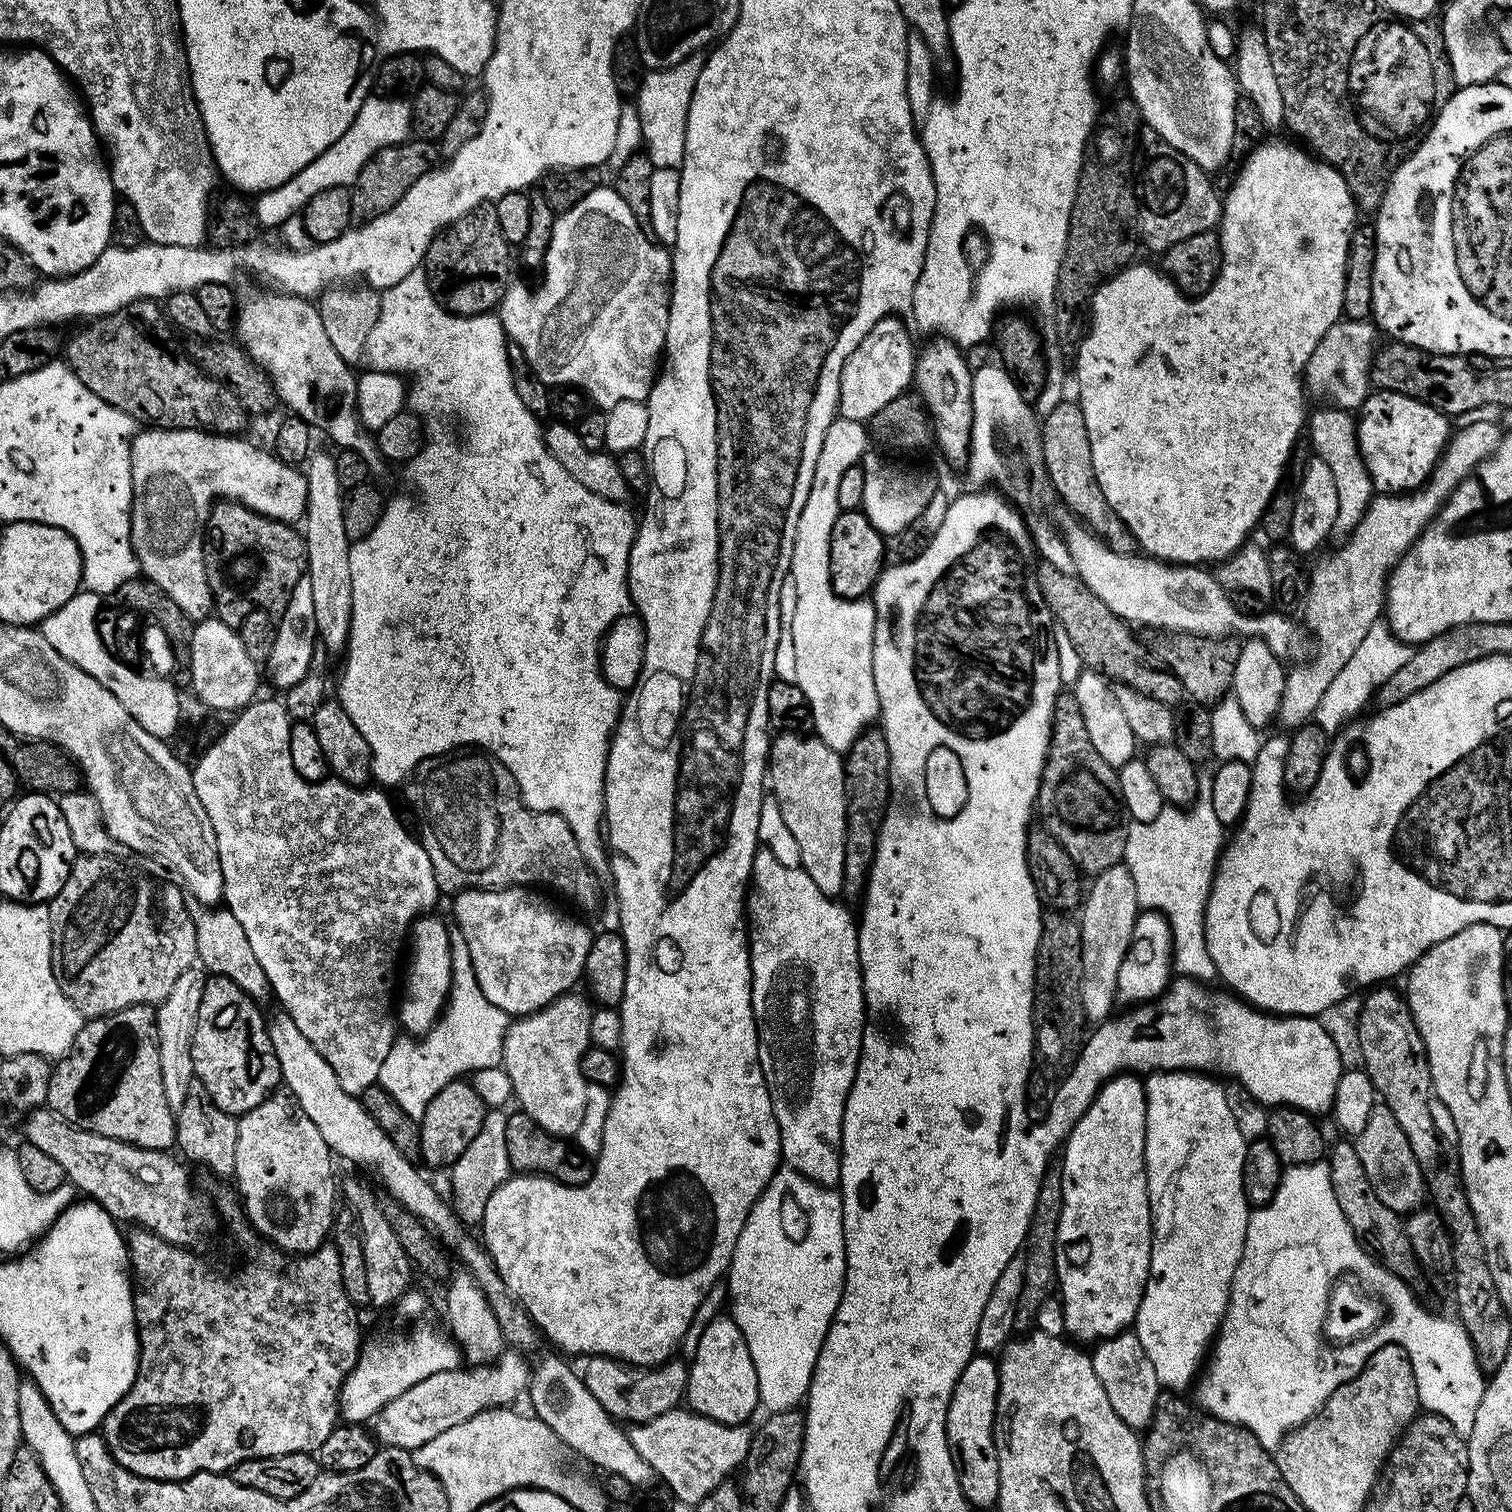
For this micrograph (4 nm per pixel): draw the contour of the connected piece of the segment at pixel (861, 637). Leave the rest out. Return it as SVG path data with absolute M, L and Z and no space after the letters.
M837 418L833 420L832 425L826 430L826 438L822 438L822 451L818 454L818 466L814 466L814 482L810 482L810 494L806 494L806 506L802 506L802 514L798 514L798 530L794 530L794 550L792 551L792 566L790 575L792 576L795 589L797 590L797 605L794 607L794 618L792 619L792 634L795 651L795 673L797 674L796 685L802 690L802 694L808 703L808 709L812 711L812 726L815 735L822 742L826 742L826 746L830 746L830 750L844 754L847 753L848 747L862 735L867 732L869 727L877 723L880 714L880 699L878 698L878 690L874 686L874 622L876 621L876 611L872 605L871 599L847 600L838 594L834 594L832 583L830 582L830 530L834 530L834 522L838 522L841 509L838 506L838 486L846 470L850 470L850 466L860 464L866 453L869 451L870 432L867 427L859 420L845 420Z

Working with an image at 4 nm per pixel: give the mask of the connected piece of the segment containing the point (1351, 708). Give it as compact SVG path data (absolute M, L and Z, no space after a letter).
M1379 620L1370 626L1370 631L1362 638L1350 661L1346 662L1337 677L1330 682L1326 693L1316 707L1313 721L1324 732L1335 734L1343 728L1344 724L1357 717L1359 712L1368 702L1371 703L1373 696L1379 688L1385 684L1408 660L1410 660L1413 647L1397 639L1392 633L1387 621Z

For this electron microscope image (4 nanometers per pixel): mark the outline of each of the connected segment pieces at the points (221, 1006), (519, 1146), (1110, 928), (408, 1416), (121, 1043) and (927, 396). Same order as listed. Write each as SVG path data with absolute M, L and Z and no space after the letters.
M212 976L205 979L202 990L202 1002L198 1006L198 1022L194 1026L192 1039L192 1071L195 1079L206 1086L206 1094L210 1094L212 1101L224 1112L234 1117L241 1117L244 1113L254 1110L254 1106L266 1099L281 1083L280 1063L274 1054L274 1046L270 1042L268 1024L259 1012L257 1001L245 994L230 978Z
M522 1110L509 1111L506 1122L506 1149L509 1155L509 1166L516 1174L547 1176L560 1184L579 1186L592 1177L593 1161L585 1156L575 1143L563 1136L552 1136L542 1130Z
M1121 862L1110 866L1106 870L1095 873L1092 890L1087 891L1082 904L1084 913L1078 916L1080 925L1080 1005L1084 1011L1085 1021L1103 1022L1113 1015L1112 1007L1118 1003L1116 987L1119 972L1128 953L1128 947L1134 934L1134 922L1142 909L1138 902L1138 890L1134 886L1134 878L1130 874L1127 864Z
M508 1348L491 1364L470 1366L452 1371L438 1371L436 1374L424 1378L417 1385L410 1386L404 1394L399 1394L398 1398L394 1398L375 1415L374 1424L376 1424L377 1436L375 1439L377 1441L380 1439L381 1445L390 1448L415 1450L421 1448L426 1442L430 1442L430 1438L438 1438L438 1434L445 1433L453 1426L461 1425L462 1422L468 1421L480 1412L511 1405L508 1403L514 1401L519 1395L521 1397L527 1391L530 1382L532 1368L531 1365L528 1366L523 1356L525 1355L521 1351Z
M135 1004L109 1016L91 1017L80 1027L71 1050L55 1061L48 1087L47 1107L82 1130L90 1130L139 1148L171 1149L176 1144L176 1116L174 1109L166 1102L159 1053L156 1008L153 1005Z
M932 338L932 341L920 348L915 357L915 377L914 388L924 406L928 410L932 422L932 431L934 433L935 447L940 447L940 452L948 460L967 461L968 451L971 448L971 422L972 422L972 404L971 404L971 380L973 369L968 366L968 360L965 353L957 344L953 344L949 339Z

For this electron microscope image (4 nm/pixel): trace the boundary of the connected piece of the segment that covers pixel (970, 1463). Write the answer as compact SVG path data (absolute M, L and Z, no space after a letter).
M973 1355L972 1361L968 1363L966 1370L962 1370L954 1386L946 1414L948 1449L956 1462L958 1486L962 1490L964 1501L973 1509L997 1507L998 1454L992 1427L996 1421L999 1373L997 1361L991 1355Z

